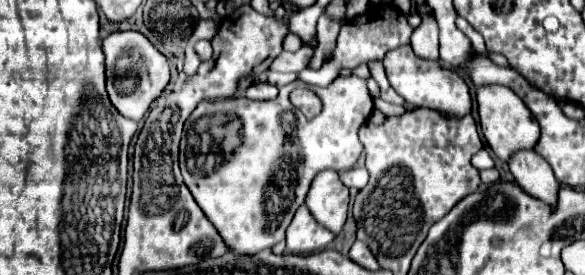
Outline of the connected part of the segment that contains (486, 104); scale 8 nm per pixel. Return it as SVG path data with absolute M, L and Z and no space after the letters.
M480 86L476 90L476 100L478 100L478 114L480 114L480 124L482 124L482 134L492 148L492 152L502 160L508 162L512 152L520 150L532 150L534 144L538 142L540 128L538 122L532 118L530 110L524 106L524 102L506 86Z

